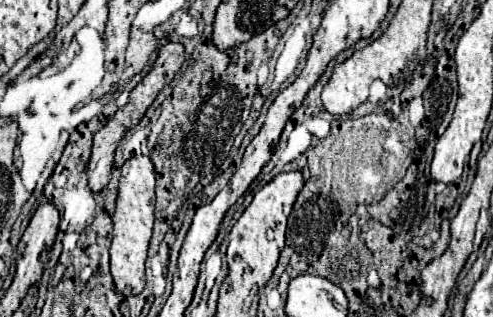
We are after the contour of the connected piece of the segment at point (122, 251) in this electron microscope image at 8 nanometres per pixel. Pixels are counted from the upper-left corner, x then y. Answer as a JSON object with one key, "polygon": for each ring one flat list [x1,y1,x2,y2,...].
{"polygon":[[131,156,125,160,119,178,117,206,113,214,113,242,111,242,111,276,115,288,123,296,141,294,145,288,145,258,153,230,155,206,155,168,149,156]]}

